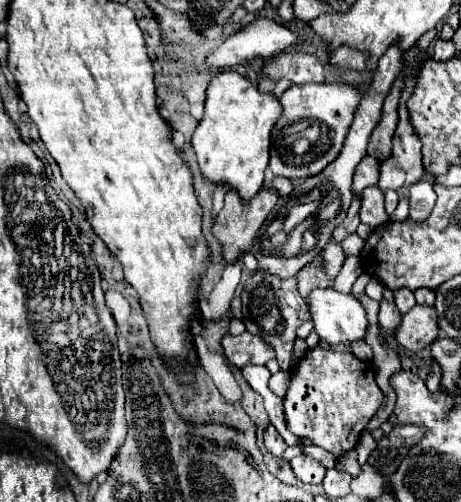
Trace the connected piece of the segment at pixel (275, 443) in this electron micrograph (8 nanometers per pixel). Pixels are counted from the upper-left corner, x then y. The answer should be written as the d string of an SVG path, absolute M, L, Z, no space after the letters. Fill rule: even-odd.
M269 427L269 429L265 429L265 433L267 435L263 435L263 439L265 439L265 447L273 453L273 455L277 455L277 457L281 457L283 455L283 451L285 451L285 441L277 435L277 431L273 429L273 427Z

